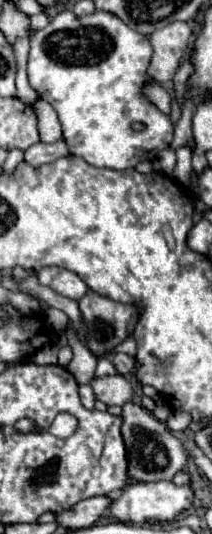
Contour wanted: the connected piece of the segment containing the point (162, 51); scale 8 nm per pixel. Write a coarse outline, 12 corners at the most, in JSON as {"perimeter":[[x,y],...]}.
{"perimeter":[[169,23],[149,41],[149,77],[173,81],[189,45],[189,23]]}

